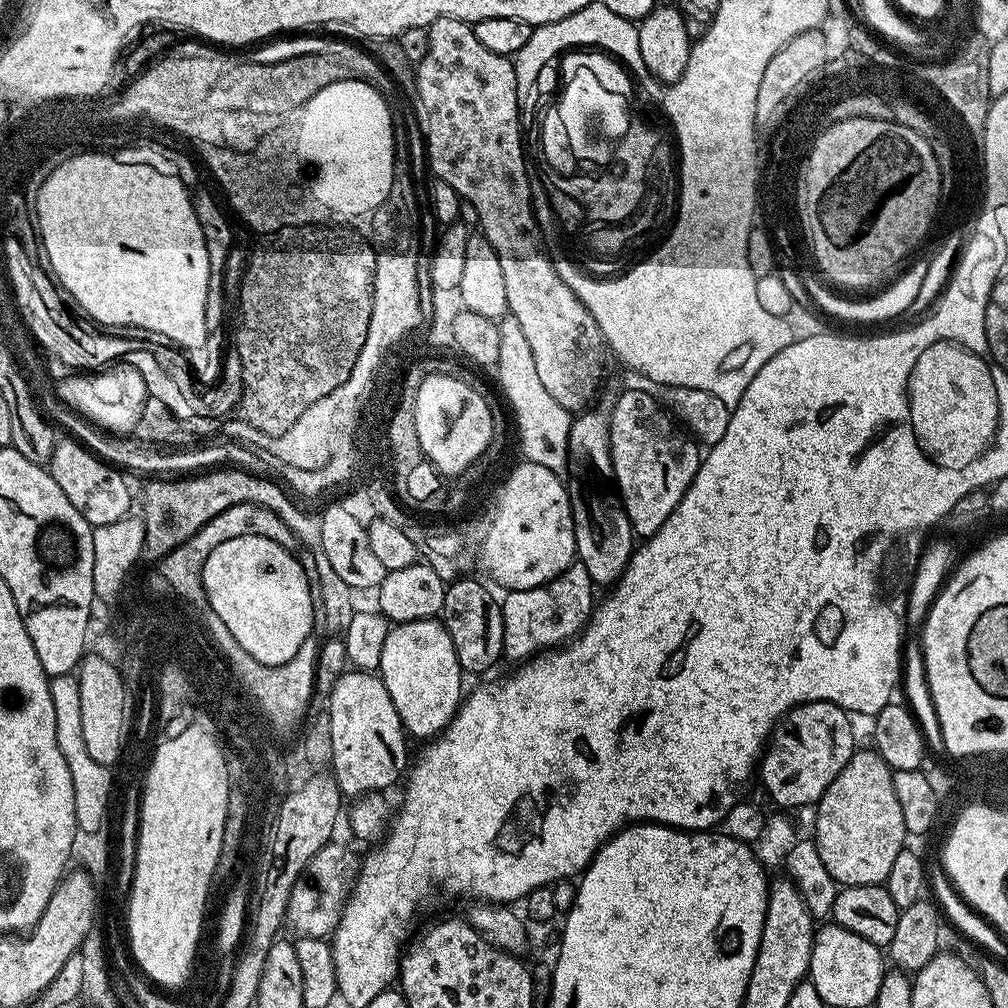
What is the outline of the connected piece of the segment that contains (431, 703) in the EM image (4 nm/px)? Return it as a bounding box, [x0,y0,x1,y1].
[378,619,462,742]

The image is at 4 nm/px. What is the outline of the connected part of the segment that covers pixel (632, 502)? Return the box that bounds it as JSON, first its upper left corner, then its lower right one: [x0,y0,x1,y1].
[608,388,702,538]

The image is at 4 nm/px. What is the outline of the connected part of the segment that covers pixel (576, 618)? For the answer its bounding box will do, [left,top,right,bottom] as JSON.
[503,562,594,662]

